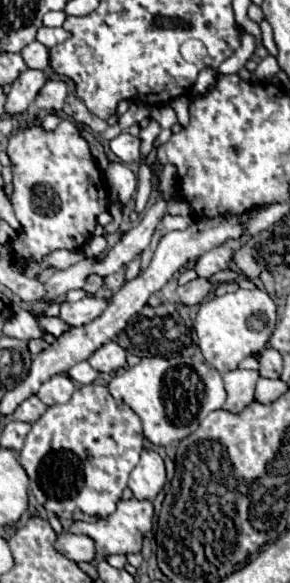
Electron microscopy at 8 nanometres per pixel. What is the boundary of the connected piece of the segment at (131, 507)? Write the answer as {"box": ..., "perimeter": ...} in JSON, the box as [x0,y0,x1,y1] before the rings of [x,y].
{"box":[71,500,153,558],"perimeter":[[[119,500],[115,514],[107,516],[107,518],[99,518],[95,522],[73,522],[71,532],[73,534],[85,534],[89,538],[95,540],[97,546],[97,554],[101,558],[107,558],[111,554],[135,554],[141,552],[141,542],[145,532],[149,532],[153,524],[153,504],[147,500]]]}

